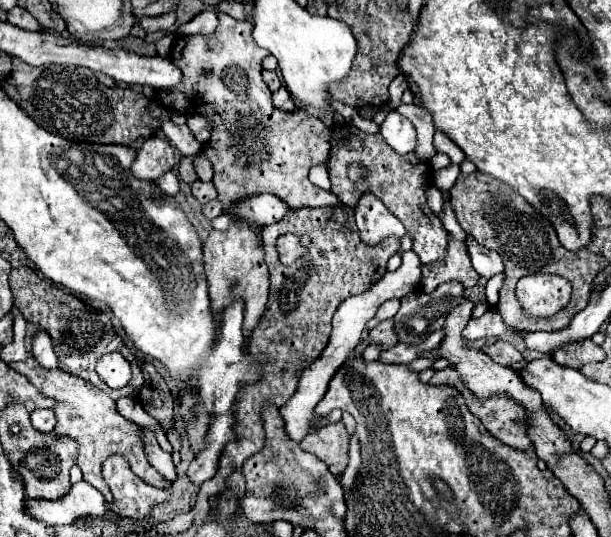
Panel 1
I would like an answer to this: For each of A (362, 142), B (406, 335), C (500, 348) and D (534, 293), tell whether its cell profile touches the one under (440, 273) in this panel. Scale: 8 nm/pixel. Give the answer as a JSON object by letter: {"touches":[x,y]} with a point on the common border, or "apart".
{"A":{"touches":[442,256]},"B":{"touches":[443,283]},"C":"apart","D":"apart"}

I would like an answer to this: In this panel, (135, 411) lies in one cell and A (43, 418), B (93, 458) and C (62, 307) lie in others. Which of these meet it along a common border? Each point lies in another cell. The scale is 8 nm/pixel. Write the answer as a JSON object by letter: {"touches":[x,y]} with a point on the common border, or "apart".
{"A":"apart","B":{"touches":[123,416]},"C":{"touches":[128,396]}}

